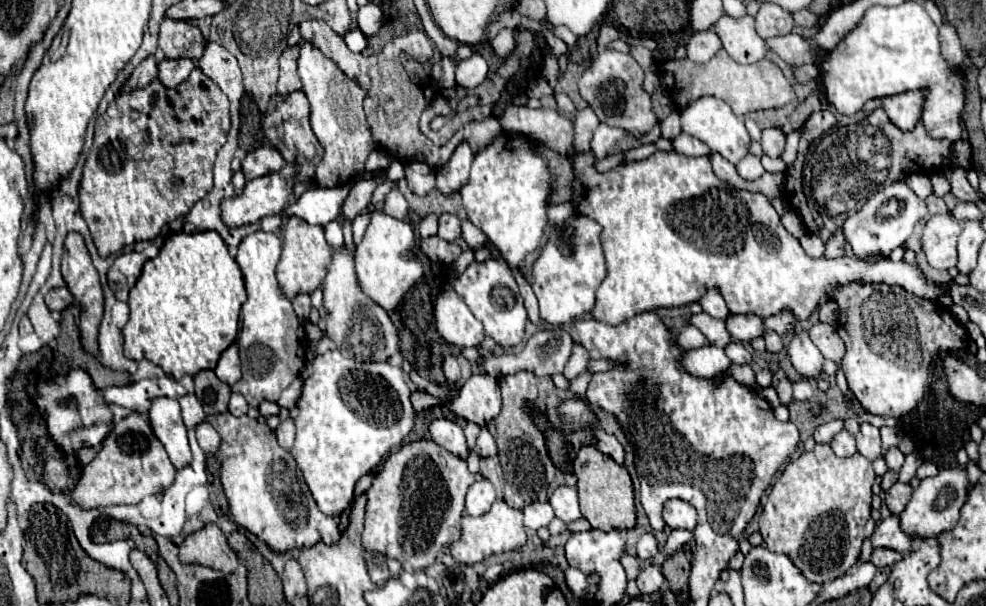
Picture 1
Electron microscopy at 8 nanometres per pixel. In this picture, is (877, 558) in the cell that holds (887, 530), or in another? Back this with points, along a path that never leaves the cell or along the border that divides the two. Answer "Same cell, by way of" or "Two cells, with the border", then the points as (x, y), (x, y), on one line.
Two cells, with the border (874, 549), (890, 548), (891, 550), (896, 550), (897, 552), (905, 554)

